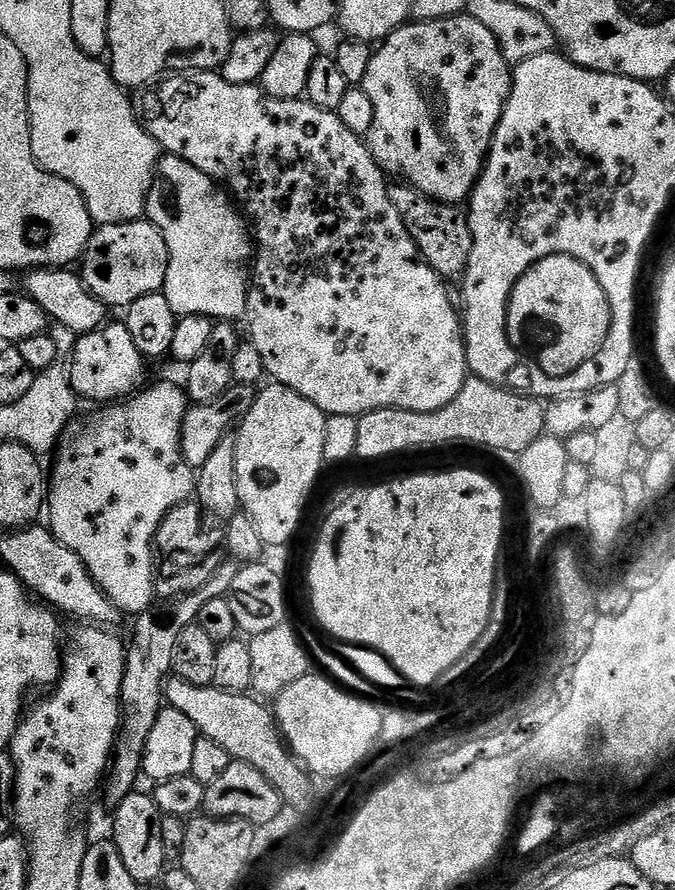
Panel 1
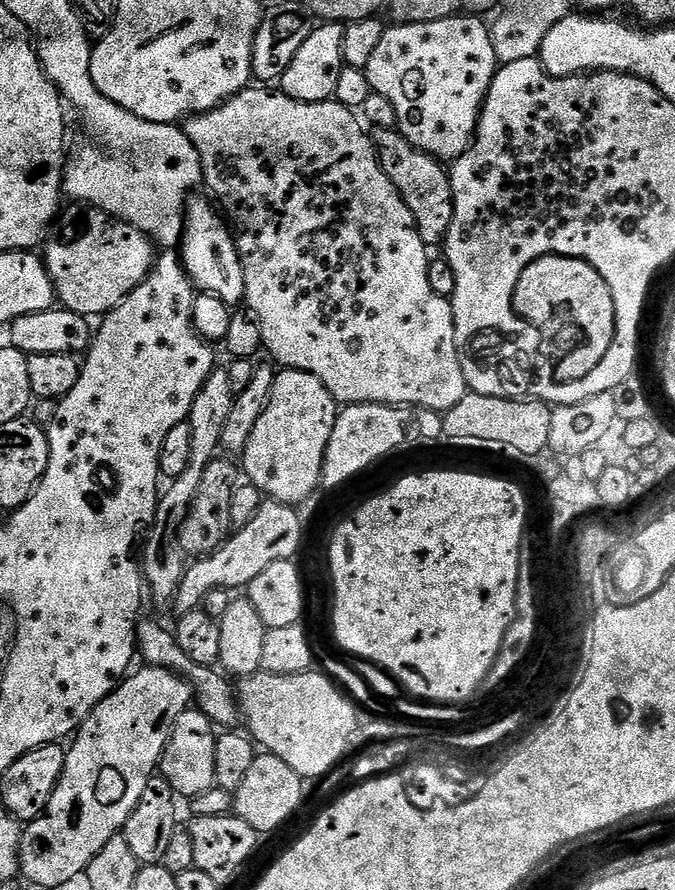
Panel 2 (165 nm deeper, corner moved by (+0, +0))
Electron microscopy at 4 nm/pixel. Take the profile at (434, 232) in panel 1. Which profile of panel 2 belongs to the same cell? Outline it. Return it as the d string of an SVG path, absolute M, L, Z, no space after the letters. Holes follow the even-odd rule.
M375 130L371 137L372 143L376 145L380 165L414 214L416 229L422 234L425 244L439 245L447 237L454 218L452 177L449 169L435 156L415 148L399 130Z

